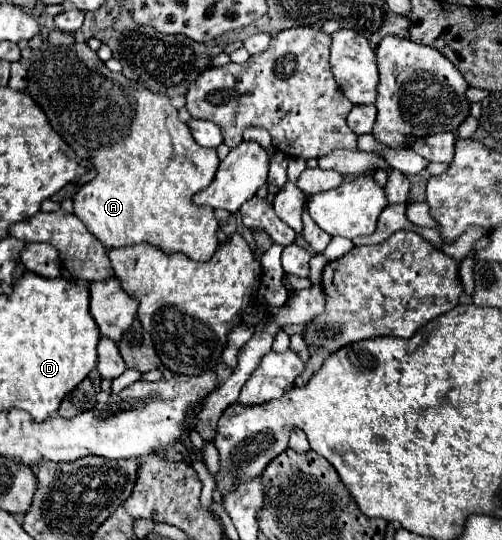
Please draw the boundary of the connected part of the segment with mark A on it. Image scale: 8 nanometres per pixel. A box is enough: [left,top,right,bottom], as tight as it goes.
[27,43,219,261]

